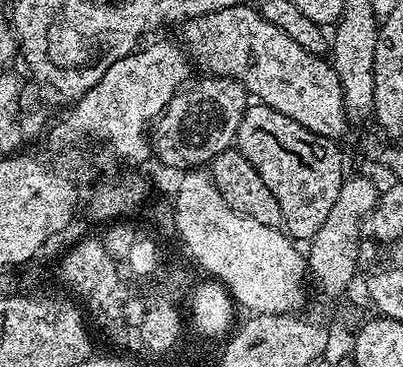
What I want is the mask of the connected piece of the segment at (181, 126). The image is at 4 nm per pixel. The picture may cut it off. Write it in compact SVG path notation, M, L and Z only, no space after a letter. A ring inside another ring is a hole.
M204 75L201 81L194 81L185 84L179 93L175 93L168 100L168 105L161 110L150 129L151 152L168 169L192 171L197 167L207 166L219 153L233 148L242 115L248 110L250 104L248 92L244 90L242 83L238 83L232 77Z

